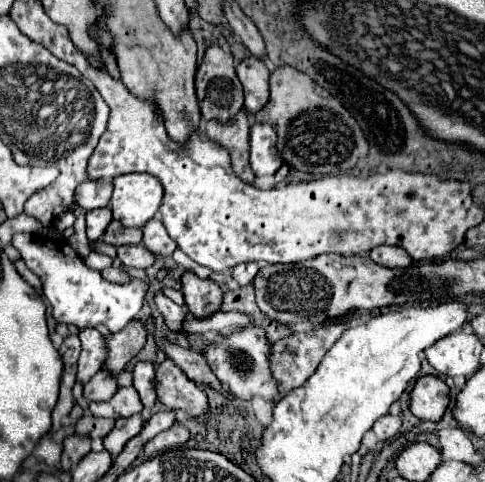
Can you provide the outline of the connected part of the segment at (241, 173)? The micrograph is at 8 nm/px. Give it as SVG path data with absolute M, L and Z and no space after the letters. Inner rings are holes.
M240 110L236 118L230 124L220 124L218 120L206 122L206 136L220 146L224 146L230 154L230 164L232 170L238 178L248 180L250 174L250 164L248 164L248 134L250 134L250 122L248 122L248 112Z

